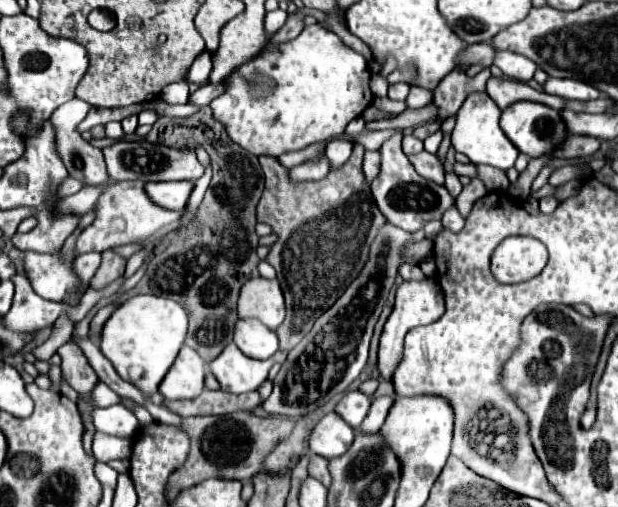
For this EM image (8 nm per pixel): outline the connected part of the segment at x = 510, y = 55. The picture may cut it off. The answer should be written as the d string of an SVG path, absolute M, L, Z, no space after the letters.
M498 51L493 64L502 71L505 77L516 79L516 81L524 81L524 83L530 81L534 71L536 71L534 61L511 51Z

